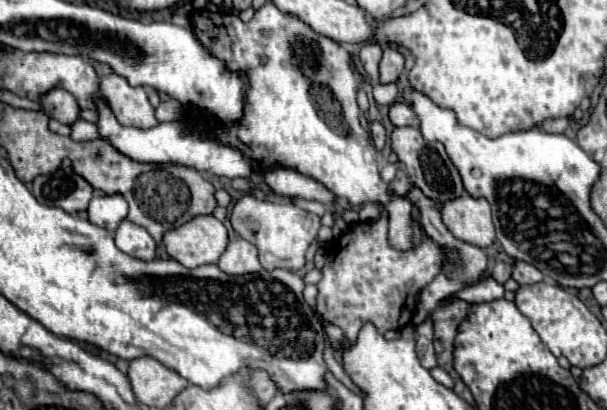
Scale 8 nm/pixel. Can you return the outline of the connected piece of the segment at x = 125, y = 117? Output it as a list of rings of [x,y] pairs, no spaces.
[[[111,72],[101,80],[101,96],[123,126],[135,128],[153,128],[157,124],[155,110],[147,100],[147,94],[141,86],[133,88],[129,82]]]

